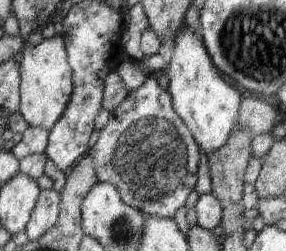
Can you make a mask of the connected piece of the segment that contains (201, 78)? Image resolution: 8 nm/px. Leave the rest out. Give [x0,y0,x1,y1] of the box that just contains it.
[167,26,242,154]

